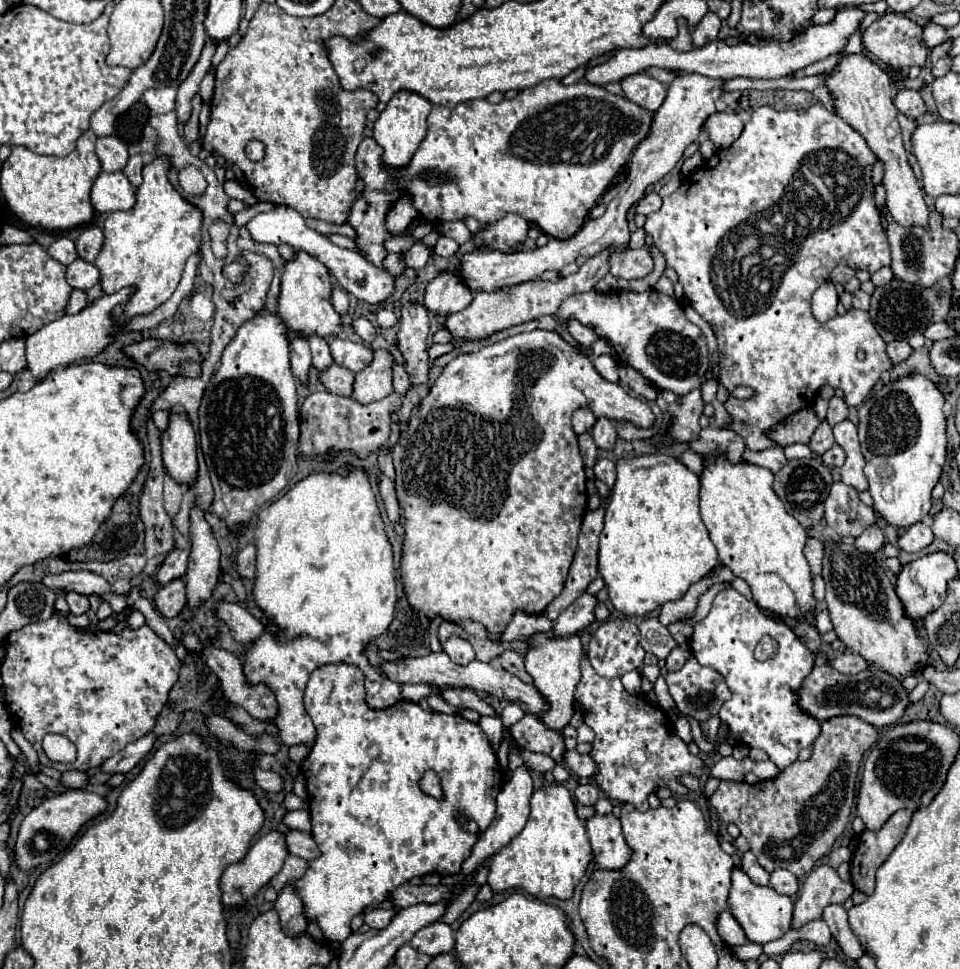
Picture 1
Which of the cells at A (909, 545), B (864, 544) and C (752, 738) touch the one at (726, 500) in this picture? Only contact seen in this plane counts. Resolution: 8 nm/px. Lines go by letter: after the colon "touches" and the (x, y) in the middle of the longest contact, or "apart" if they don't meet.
A: apart
B: apart
C: touches (802, 642)

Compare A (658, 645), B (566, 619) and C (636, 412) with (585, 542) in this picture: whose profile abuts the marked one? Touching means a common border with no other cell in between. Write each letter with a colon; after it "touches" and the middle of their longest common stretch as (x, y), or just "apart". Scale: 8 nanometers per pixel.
A: apart
B: touches (568, 606)
C: touches (570, 564)

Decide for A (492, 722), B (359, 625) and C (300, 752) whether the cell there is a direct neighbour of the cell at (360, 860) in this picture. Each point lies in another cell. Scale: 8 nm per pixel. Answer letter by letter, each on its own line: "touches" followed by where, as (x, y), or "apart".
A: touches (486, 736)
B: touches (364, 696)
C: touches (305, 757)

